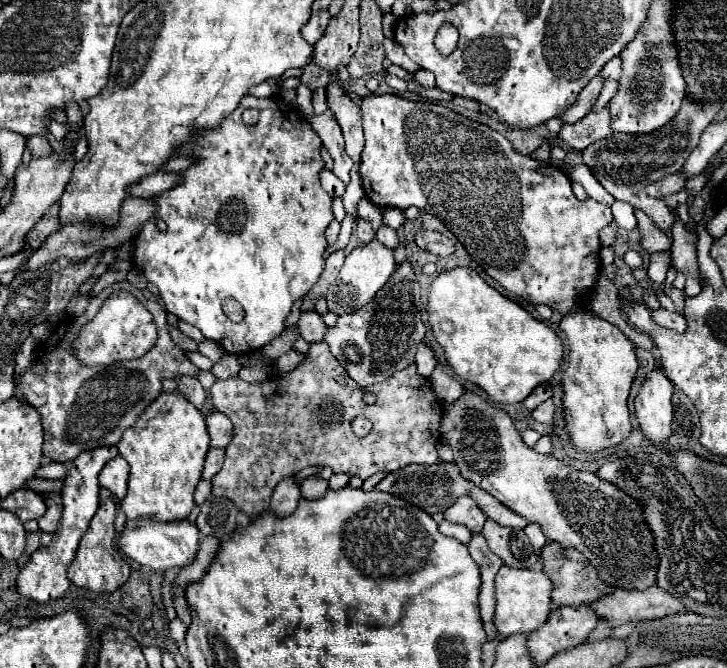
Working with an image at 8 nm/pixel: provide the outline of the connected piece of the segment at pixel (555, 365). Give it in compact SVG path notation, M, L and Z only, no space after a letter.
M452 268L438 274L430 286L426 310L432 332L438 344L442 344L452 370L480 386L492 402L522 402L562 366L560 336L520 304L490 288L472 268Z

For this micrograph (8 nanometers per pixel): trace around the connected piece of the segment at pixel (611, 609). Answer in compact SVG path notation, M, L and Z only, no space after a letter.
M656 584L646 590L616 590L612 596L604 596L604 600L592 604L592 608L600 618L606 618L616 626L628 620L664 618L686 610L676 596Z

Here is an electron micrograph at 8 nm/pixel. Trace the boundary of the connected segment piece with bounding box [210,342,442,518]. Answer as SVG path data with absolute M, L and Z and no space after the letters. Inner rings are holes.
M326 342L310 344L310 352L306 354L304 362L288 372L282 378L266 380L260 384L248 384L244 380L230 378L230 380L216 380L212 386L212 402L214 408L226 414L234 424L234 438L226 446L224 466L212 478L212 492L218 496L228 496L244 514L250 518L258 518L266 510L266 502L272 496L274 486L298 474L308 466L328 466L334 474L348 474L360 476L362 480L374 476L376 472L392 472L404 468L408 464L438 464L436 442L440 440L440 418L442 406L436 400L430 382L416 374L416 366L400 370L392 374L386 382L368 388L376 396L376 404L366 404L362 400L362 390L352 384L344 366L332 356ZM354 416L366 416L372 422L372 430L368 436L358 438L352 428L350 420Z

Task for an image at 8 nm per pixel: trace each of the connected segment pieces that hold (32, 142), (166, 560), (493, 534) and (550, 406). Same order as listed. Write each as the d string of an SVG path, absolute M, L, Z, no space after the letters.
M30 136L26 140L26 146L28 146L28 150L32 152L34 158L42 158L42 156L50 156L52 154L50 142L46 138L42 138L42 136Z
M140 518L136 522L128 522L122 538L118 540L122 552L136 560L140 566L164 574L170 568L184 568L194 562L196 552L200 548L200 532L188 520L176 522L154 522L150 518Z
M492 520L484 524L484 536L490 550L512 568L538 568L540 558L534 552L528 536L516 528L504 528Z
M546 400L542 402L534 412L532 412L532 418L536 422L546 422L546 424L552 424L554 422L554 416L556 416L556 406L552 400Z

